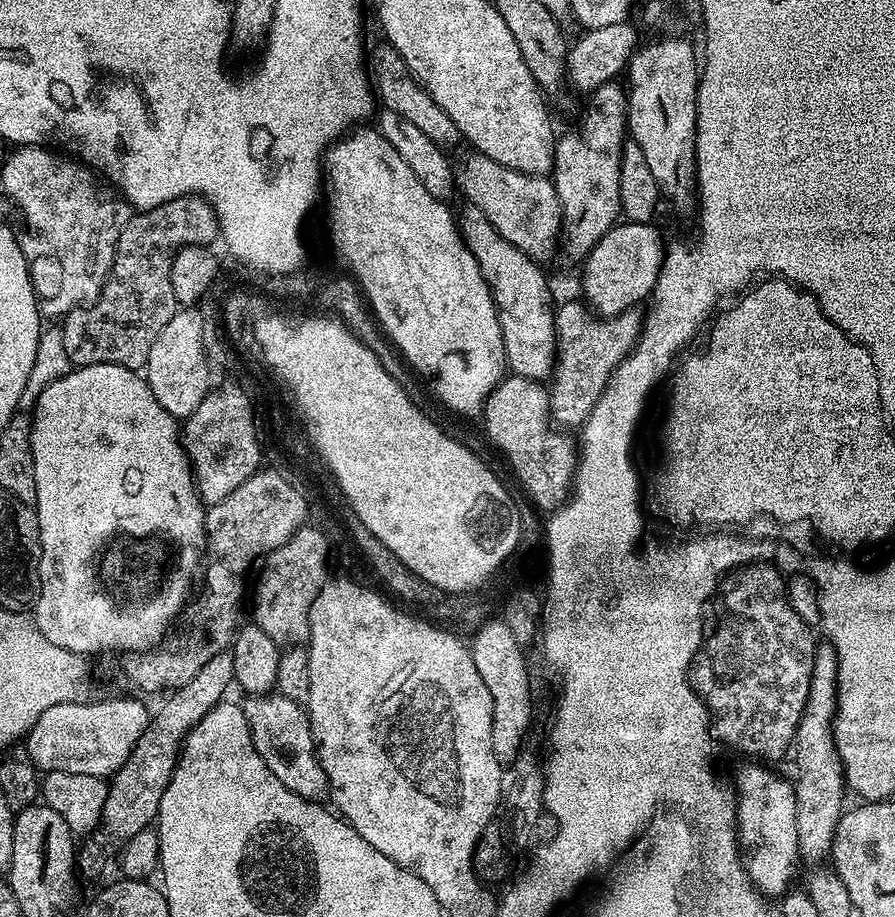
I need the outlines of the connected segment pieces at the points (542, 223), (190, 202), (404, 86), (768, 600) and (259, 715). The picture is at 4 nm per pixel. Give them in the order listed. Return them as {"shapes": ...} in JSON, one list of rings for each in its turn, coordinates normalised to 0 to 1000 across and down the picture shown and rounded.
{"shapes":[[[[528,165],[526,169],[512,179],[507,188],[507,201],[513,208],[514,205],[518,208],[517,217],[534,225],[534,229],[543,233],[543,242],[547,242],[547,246],[552,246],[552,251],[556,251],[556,255],[561,255],[561,260],[570,264],[570,268],[579,268],[583,277],[600,286],[615,282],[623,275],[623,263],[628,257],[626,220],[618,197],[612,192],[593,192],[561,181],[539,166]]],[[[200,214],[190,220],[181,220],[181,225],[153,230],[132,260],[125,296],[121,298],[111,323],[97,334],[83,336],[70,346],[72,356],[66,361],[80,398],[95,401],[102,397],[131,397],[160,402],[177,364],[199,339],[192,311],[192,287],[198,275],[203,270],[236,267],[236,262],[242,257],[241,231],[226,214]]],[[[426,46],[417,57],[415,53],[413,79],[418,84],[418,96],[422,101],[423,112],[426,109],[432,121],[449,124],[449,129],[463,133],[463,137],[467,137],[467,142],[472,142],[472,146],[476,146],[476,150],[480,150],[497,164],[504,162],[504,157],[515,156],[514,143],[512,137],[507,137],[507,133],[503,133],[503,124],[498,124],[498,120],[494,120],[494,116],[489,116],[489,111],[485,111],[483,104],[456,77],[454,68],[437,48]]],[[[867,617],[863,624],[858,619],[845,619],[845,624],[791,624],[791,707],[778,720],[778,750],[787,755],[783,764],[796,783],[799,806],[854,831],[863,831],[858,829],[879,820],[882,823],[886,815],[905,757],[914,708],[902,678],[889,668],[875,630]]],[[[308,752],[293,759],[277,759],[274,764],[270,771],[279,792],[284,818],[293,822],[293,831],[302,835],[306,848],[311,848],[320,862],[328,862],[328,866],[337,870],[361,874],[368,867],[366,850],[353,821],[341,769],[323,759],[314,759]]]]}

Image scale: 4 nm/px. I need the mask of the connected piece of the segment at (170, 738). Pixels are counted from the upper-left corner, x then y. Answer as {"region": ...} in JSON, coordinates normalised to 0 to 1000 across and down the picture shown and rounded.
{"region":[[[258,710],[246,711],[212,744],[196,751],[187,760],[188,764],[180,770],[166,784],[161,793],[161,798],[154,805],[154,809],[147,812],[145,827],[133,838],[128,846],[124,847],[118,859],[116,870],[116,883],[114,887],[114,903],[125,916],[142,918],[155,907],[162,906],[165,899],[175,893],[181,875],[181,866],[190,853],[190,848],[197,839],[197,830],[210,806],[210,800],[235,773],[251,762],[255,749],[260,749],[264,736],[261,735],[261,722]]]}

